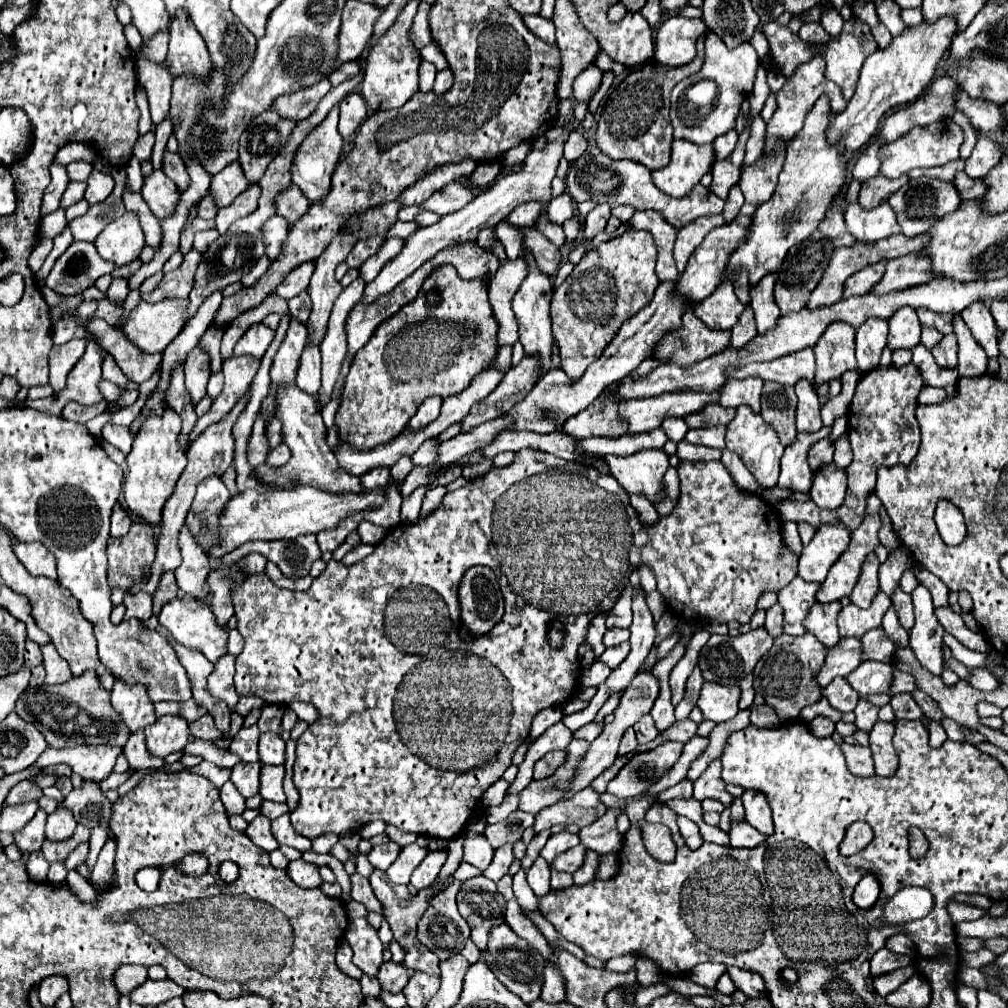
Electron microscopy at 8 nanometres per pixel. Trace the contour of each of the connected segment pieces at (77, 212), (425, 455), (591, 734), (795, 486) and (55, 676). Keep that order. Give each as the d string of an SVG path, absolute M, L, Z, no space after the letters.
M81 199L81 201L79 201L79 203L75 203L75 205L71 205L69 209L65 210L68 222L73 220L75 217L84 215L87 209L89 209L89 203L87 203L85 199Z
M437 437L423 442L418 450L411 456L414 466L425 466L432 463L438 455L438 447L440 444Z
M587 723L587 725L583 725L581 729L577 729L577 731L573 731L573 737L575 739L587 739L587 741L593 741L599 733L601 733L601 729L603 729L603 723Z
M827 427L819 429L817 433L797 433L795 443L785 447L785 453L781 457L781 475L777 487L791 489L793 493L807 493L811 489L813 471L807 465L807 451L815 441L827 435L829 435Z
M51 643L45 645L45 647L41 647L41 651L43 651L43 665L45 665L45 671L47 671L45 683L47 685L67 683L73 677L71 671L69 671L67 661L57 653L57 649Z

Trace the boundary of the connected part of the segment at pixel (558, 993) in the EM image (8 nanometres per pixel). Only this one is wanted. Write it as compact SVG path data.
M547 963L541 999L547 1003L559 1003L559 1001L565 1001L565 991L567 989L563 985L563 975L559 973L559 967L555 963Z

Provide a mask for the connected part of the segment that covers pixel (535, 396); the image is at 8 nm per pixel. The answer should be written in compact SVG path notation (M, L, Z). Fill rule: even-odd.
M661 283L655 291L655 297L649 301L649 305L643 307L635 317L631 317L623 323L619 333L605 347L603 355L589 365L589 369L583 373L583 377L579 381L571 381L563 369L551 367L537 381L533 391L519 405L515 405L515 409L509 411L515 417L515 423L513 423L511 429L551 433L551 431L555 431L555 427L563 425L565 419L569 419L571 415L577 415L579 411L589 407L601 395L601 391L607 385L631 375L647 357L651 357L651 351L653 351L655 343L659 341L659 337L667 329L677 329L681 325L681 315L683 315L683 311L689 309L687 303L683 303L679 297L673 297L673 289L675 289L675 283ZM545 409L557 411L559 417L557 419L545 419L543 417Z

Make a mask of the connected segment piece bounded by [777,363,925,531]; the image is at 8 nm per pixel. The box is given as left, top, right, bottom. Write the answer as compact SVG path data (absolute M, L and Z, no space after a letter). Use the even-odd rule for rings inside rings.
M907 363L903 367L875 367L857 383L853 401L849 405L849 443L853 449L853 461L845 469L847 475L847 495L841 507L837 509L819 509L813 501L799 503L799 501L783 501L777 509L783 521L805 521L819 529L821 525L835 525L843 523L849 531L855 531L865 517L867 509L867 497L875 491L877 481L877 469L883 461L901 461L901 465L909 465L919 449L919 423L915 417L917 409L917 395L923 389L923 377L921 371Z

